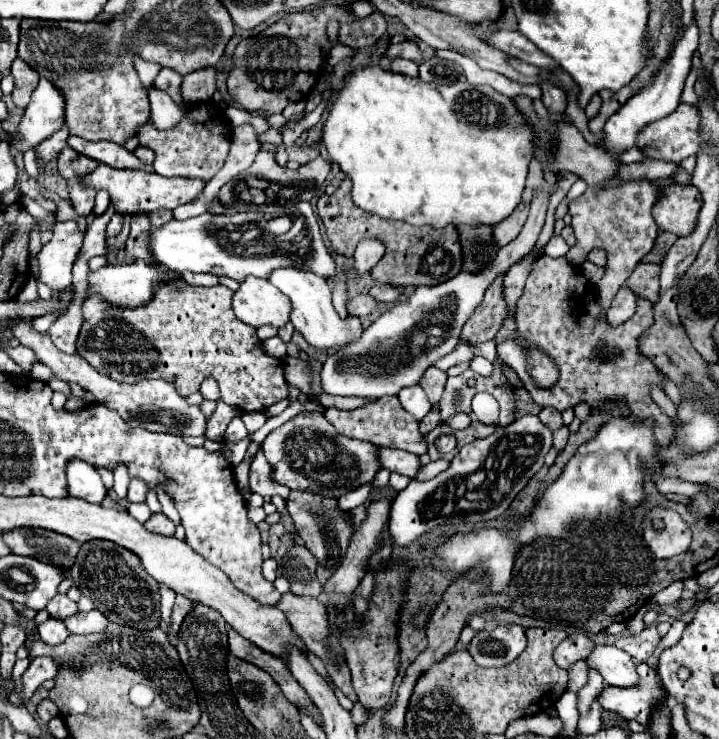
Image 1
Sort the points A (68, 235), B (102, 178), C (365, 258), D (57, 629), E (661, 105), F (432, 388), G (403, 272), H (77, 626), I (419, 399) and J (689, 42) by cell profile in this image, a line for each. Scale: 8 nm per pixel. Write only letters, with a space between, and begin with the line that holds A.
A
B
C
D
E J
F
G
H
I

